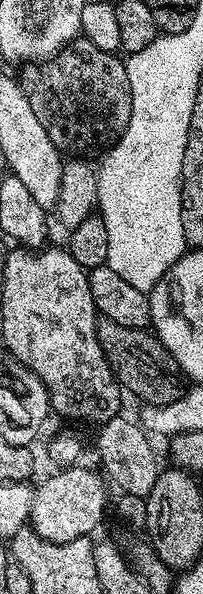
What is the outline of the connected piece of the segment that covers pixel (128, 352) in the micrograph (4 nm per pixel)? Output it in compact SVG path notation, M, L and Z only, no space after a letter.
M103 320L99 322L99 343L105 352L109 368L115 374L120 387L130 397L132 394L133 397L140 398L140 403L149 406L164 406L173 404L173 400L177 400L183 394L185 382L180 377L178 364L150 329L125 328L121 324Z

